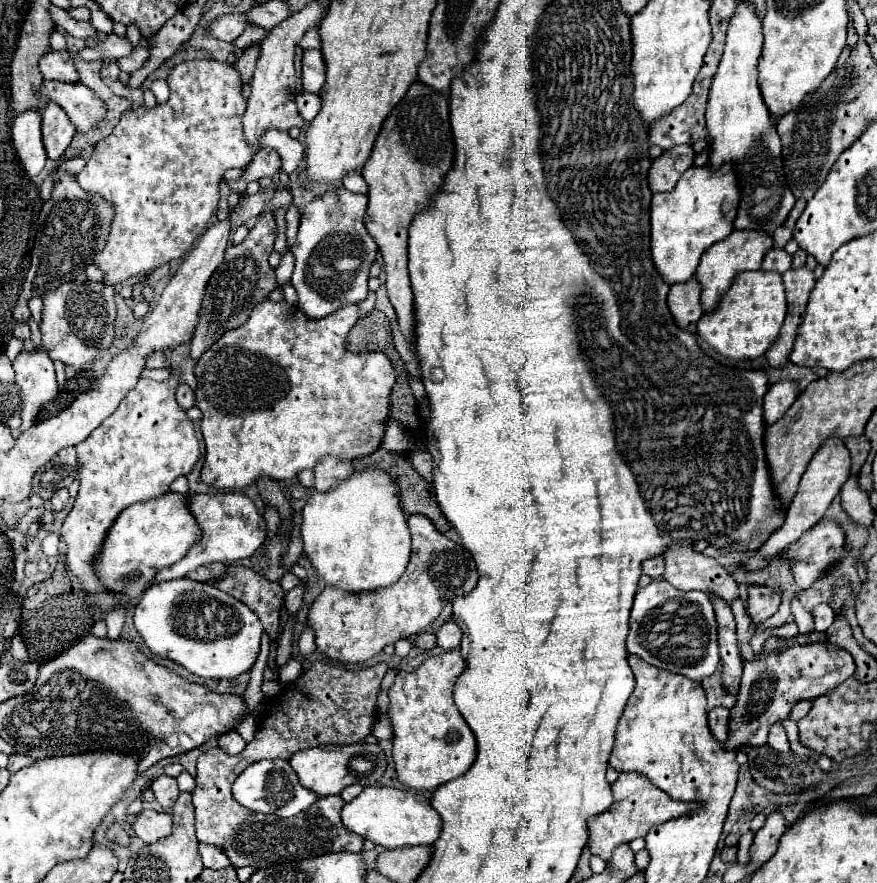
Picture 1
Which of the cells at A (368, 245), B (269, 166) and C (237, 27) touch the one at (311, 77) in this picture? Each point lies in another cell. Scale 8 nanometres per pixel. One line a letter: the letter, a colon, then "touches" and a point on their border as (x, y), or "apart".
A: apart
B: apart
C: apart

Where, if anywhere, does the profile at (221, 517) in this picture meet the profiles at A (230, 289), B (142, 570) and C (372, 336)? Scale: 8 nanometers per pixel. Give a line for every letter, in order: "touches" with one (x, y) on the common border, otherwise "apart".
A: apart
B: touches (191, 548)
C: apart

